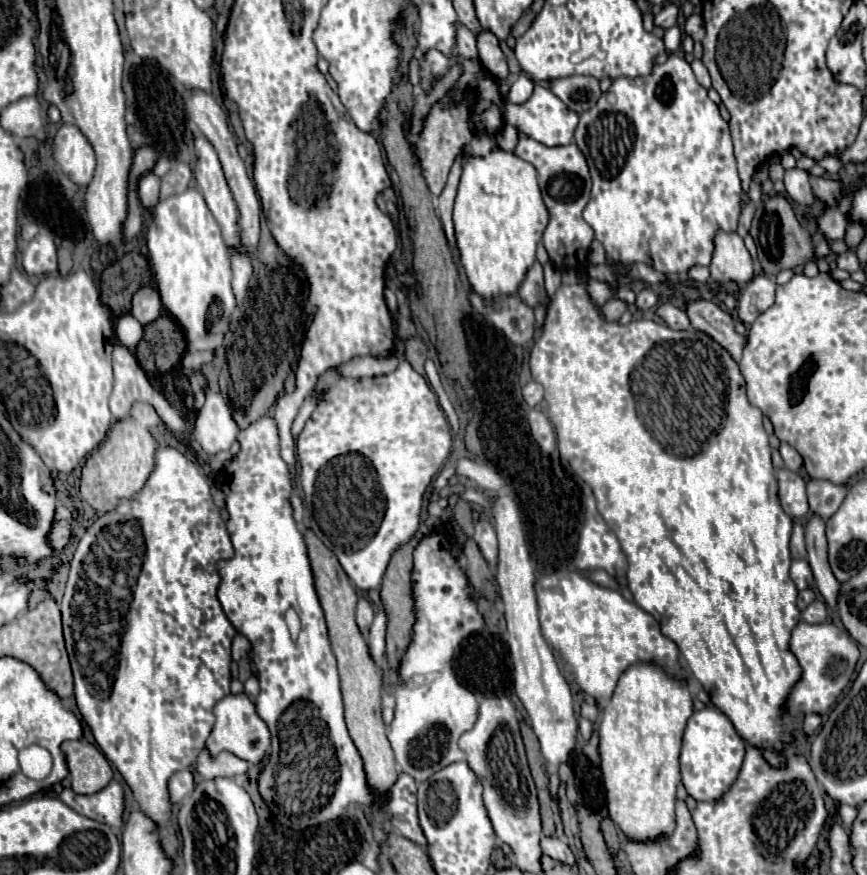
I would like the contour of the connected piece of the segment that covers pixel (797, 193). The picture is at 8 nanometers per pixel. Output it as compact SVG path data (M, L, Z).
M788 169L784 175L784 185L786 193L800 205L812 205L814 203L814 193L810 187L810 175L804 169Z

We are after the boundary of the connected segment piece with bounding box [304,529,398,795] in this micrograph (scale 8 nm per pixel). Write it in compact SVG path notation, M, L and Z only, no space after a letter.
M304 529L304 541L308 547L308 557L310 557L310 567L314 573L314 587L318 593L318 599L322 603L322 609L326 613L326 623L328 623L328 633L330 633L330 643L332 651L338 659L338 671L340 671L340 683L342 683L342 699L344 699L344 713L346 713L346 725L348 733L354 739L358 751L362 753L364 765L366 765L366 775L370 777L370 787L386 795L386 789L396 781L398 771L396 771L396 761L394 753L390 747L390 741L386 739L386 727L382 723L382 713L380 713L380 687L382 687L382 671L374 665L368 653L368 645L358 631L356 625L356 603L358 595L346 577L342 565L338 563L336 555L322 545L322 541L314 535L312 529Z

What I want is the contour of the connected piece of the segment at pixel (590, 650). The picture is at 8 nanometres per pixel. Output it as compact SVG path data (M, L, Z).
M556 571L536 581L536 597L546 641L562 653L582 691L598 701L610 701L618 677L634 663L654 663L670 677L688 681L688 671L680 663L678 647L662 635L660 623L634 601L626 601L618 591L598 587L576 571Z

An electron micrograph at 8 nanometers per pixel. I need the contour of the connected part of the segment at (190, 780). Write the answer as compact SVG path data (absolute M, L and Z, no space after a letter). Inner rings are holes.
M190 769L176 771L176 773L170 777L168 789L170 789L172 803L182 801L182 799L184 799L184 797L194 789L194 777L192 777L192 771L190 771Z

